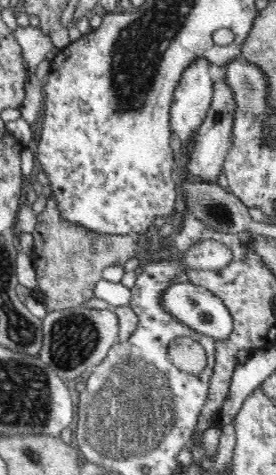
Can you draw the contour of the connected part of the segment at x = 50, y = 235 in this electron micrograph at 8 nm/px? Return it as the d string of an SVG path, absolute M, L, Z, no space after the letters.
M55 199L47 203L45 215L39 217L33 239L35 239L35 253L33 253L35 271L41 285L37 299L43 301L51 313L53 311L65 313L67 309L81 307L87 301L95 299L95 289L97 289L97 283L103 281L105 269L109 267L125 269L125 265L139 255L139 247L133 235L103 237L91 231L85 231L81 227L75 227L61 217L61 211Z

